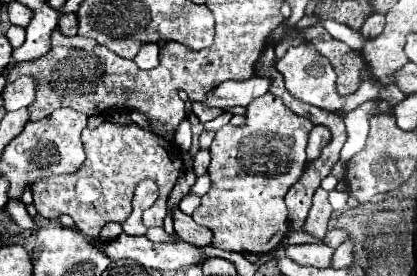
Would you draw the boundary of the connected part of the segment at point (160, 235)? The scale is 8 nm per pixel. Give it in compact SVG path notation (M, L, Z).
M162 227L148 229L146 237L148 237L150 241L168 241L168 243L174 243L174 241L178 241L178 237L176 237L176 235L168 235L168 233L166 233Z

